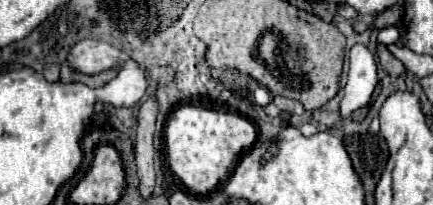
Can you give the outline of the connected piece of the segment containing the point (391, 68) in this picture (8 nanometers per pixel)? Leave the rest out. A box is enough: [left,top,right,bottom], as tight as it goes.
[376,45,406,77]

